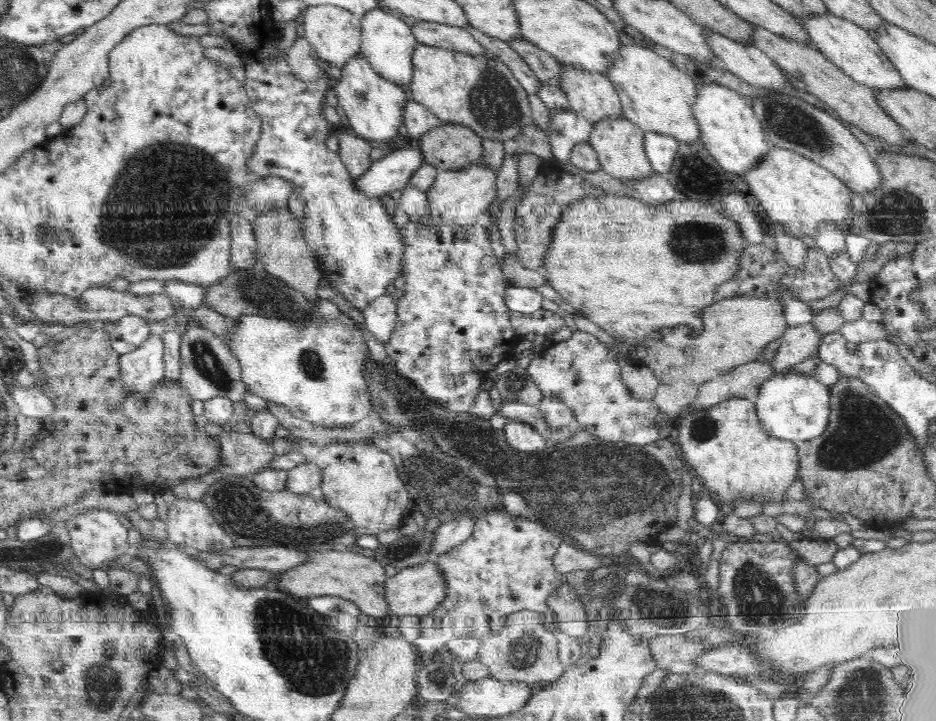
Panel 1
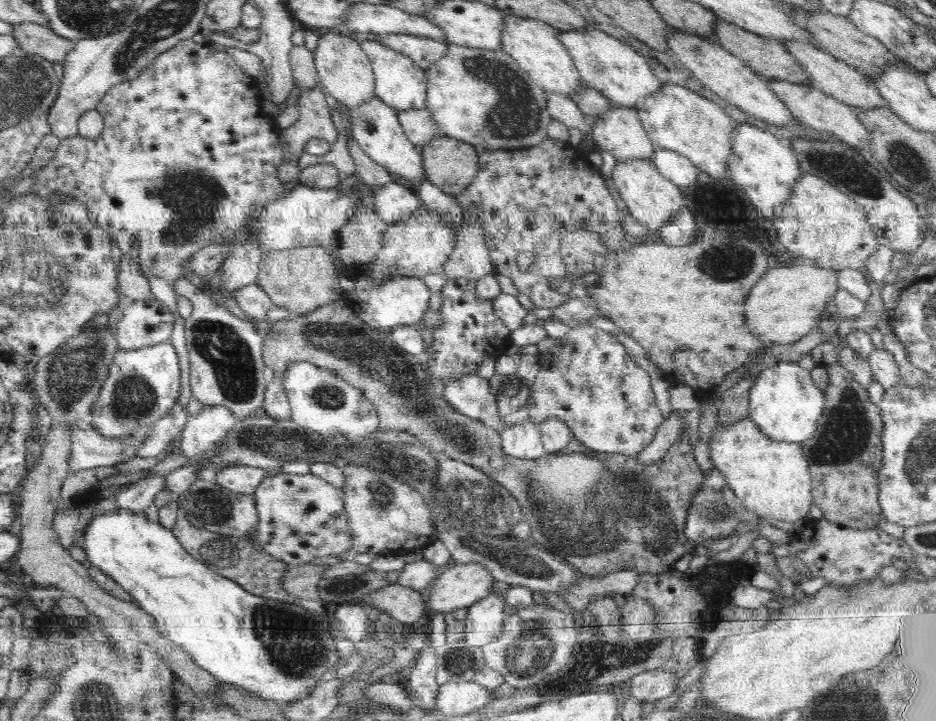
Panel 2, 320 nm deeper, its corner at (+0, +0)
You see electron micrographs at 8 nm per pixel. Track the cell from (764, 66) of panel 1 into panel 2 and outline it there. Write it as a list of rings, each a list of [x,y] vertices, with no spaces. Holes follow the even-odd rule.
[[[769,80],[769,88],[790,109],[802,126],[809,126],[812,131],[830,134],[840,142],[856,150],[869,150],[870,131],[864,127],[853,107],[826,95],[819,89],[808,85],[796,85],[780,80]]]

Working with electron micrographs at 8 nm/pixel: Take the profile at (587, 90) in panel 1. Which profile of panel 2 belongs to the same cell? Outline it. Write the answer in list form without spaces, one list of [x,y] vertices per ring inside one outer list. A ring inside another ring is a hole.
[[[610,104],[610,110],[606,110],[602,116],[591,120],[591,136],[597,146],[616,159],[616,163],[641,159],[652,160],[655,154],[655,144],[648,138],[638,118],[637,109],[634,108]]]

